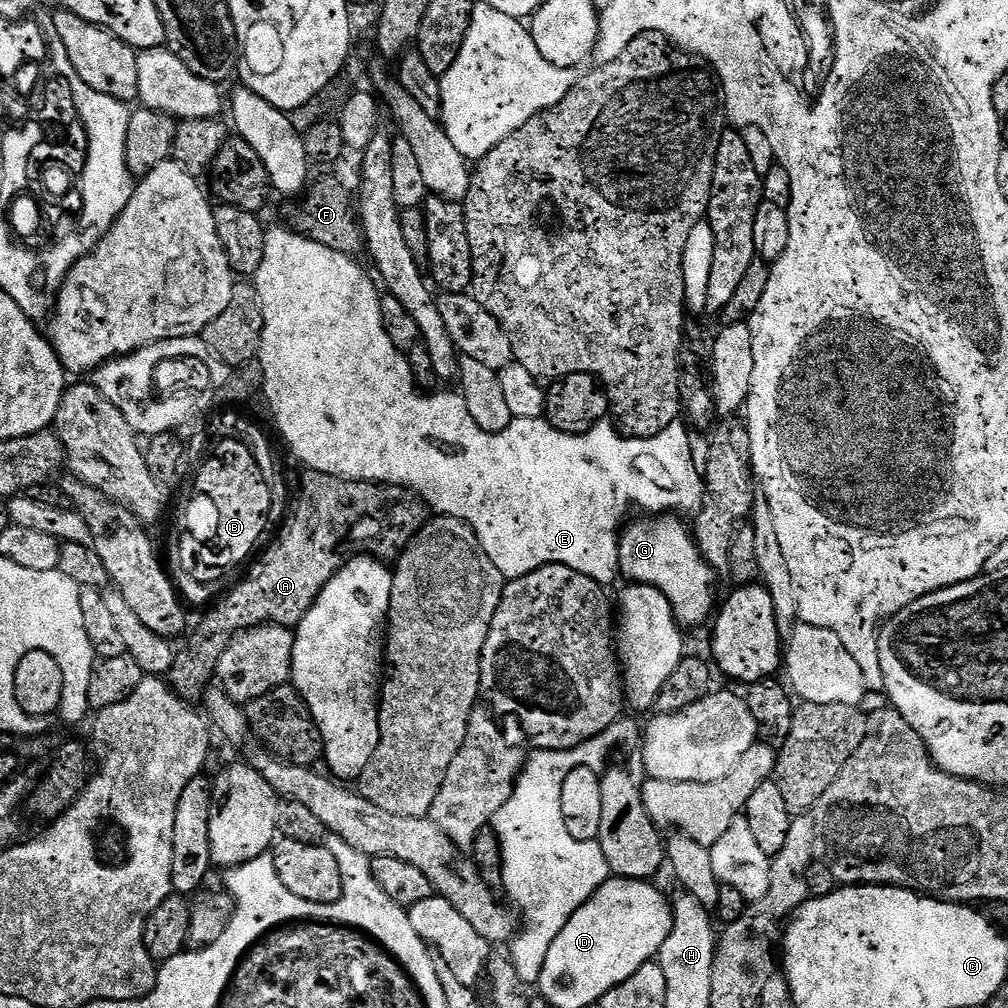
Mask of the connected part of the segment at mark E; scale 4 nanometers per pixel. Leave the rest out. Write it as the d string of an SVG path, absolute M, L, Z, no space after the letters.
M269 227L265 231L266 254L262 254L262 266L258 266L254 277L264 315L264 329L258 361L264 371L262 396L268 399L268 404L272 407L272 416L276 419L277 430L284 435L289 450L304 463L305 469L313 468L326 474L345 476L347 480L373 480L375 484L393 484L408 488L415 492L433 513L453 516L467 522L475 530L482 550L486 550L486 558L490 558L490 562L498 566L505 581L522 578L547 564L561 564L570 566L570 570L578 570L578 574L586 574L594 578L594 582L611 586L615 580L618 580L620 571L622 528L620 520L629 519L628 511L631 510L632 504L636 508L641 508L644 511L641 513L644 514L685 514L684 512L695 514L699 512L700 504L704 501L704 482L701 469L698 467L698 460L696 464L695 458L692 457L692 440L688 437L687 430L683 428L683 423L672 424L657 436L651 436L649 440L629 438L608 422L595 424L590 431L571 436L568 432L559 432L544 418L538 420L534 418L512 419L510 426L506 426L506 430L501 432L482 430L476 425L474 418L470 418L470 410L466 410L466 402L459 391L440 392L441 390L436 390L431 393L432 400L423 400L425 397L416 387L407 355L396 349L394 342L390 342L390 334L386 334L382 326L381 289L371 275L368 277L364 273L363 266L356 264L360 262L338 250L330 250L330 246L322 246L308 239L307 236L293 234L287 227L284 228Z

